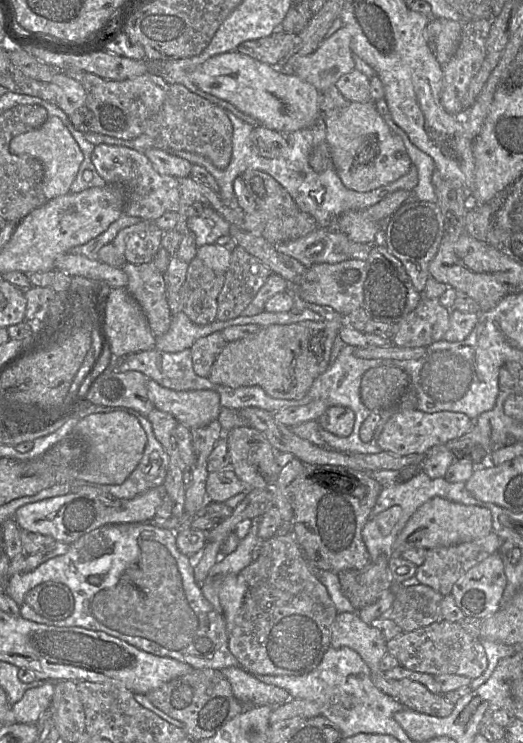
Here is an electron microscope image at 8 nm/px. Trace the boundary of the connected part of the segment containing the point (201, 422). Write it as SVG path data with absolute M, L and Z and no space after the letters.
M152 379L147 380L146 387L154 407L172 415L188 429L204 427L218 420L220 394L214 390L175 391Z

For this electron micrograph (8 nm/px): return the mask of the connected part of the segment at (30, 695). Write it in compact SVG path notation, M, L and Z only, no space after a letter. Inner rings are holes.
M56 682L28 689L23 697L12 705L16 723L36 723L51 705Z

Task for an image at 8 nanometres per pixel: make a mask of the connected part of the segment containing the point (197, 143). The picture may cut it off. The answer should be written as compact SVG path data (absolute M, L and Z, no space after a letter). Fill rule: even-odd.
M182 84L170 85L163 105L160 110L147 121L143 134L160 141L162 144L166 144L171 150L182 150L201 155L222 170L226 169L231 161L233 125L227 116L226 110L193 93Z

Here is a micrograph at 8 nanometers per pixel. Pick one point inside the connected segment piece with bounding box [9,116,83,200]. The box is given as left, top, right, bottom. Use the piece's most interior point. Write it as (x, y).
(52, 144)

